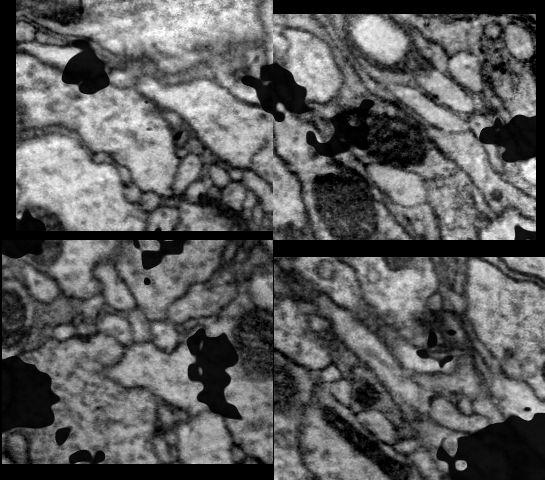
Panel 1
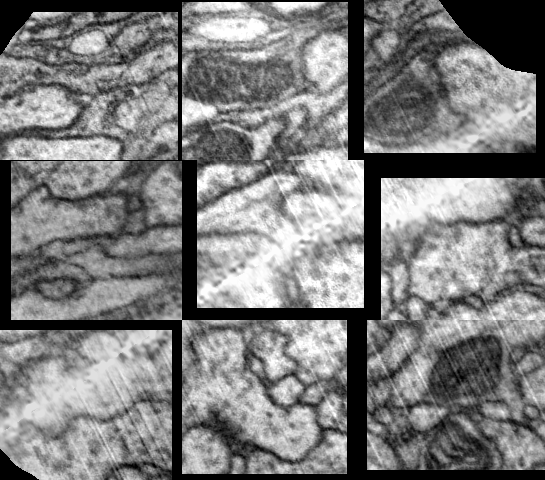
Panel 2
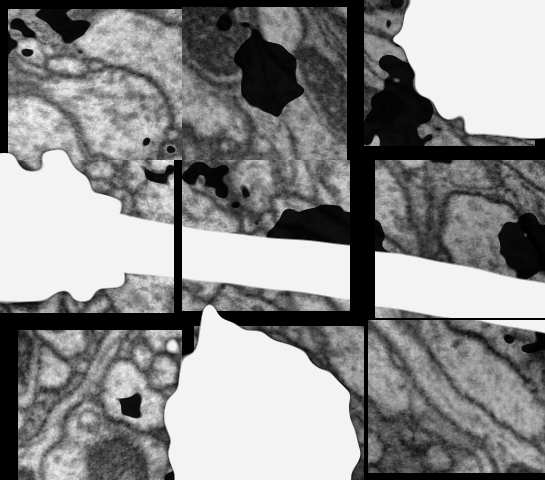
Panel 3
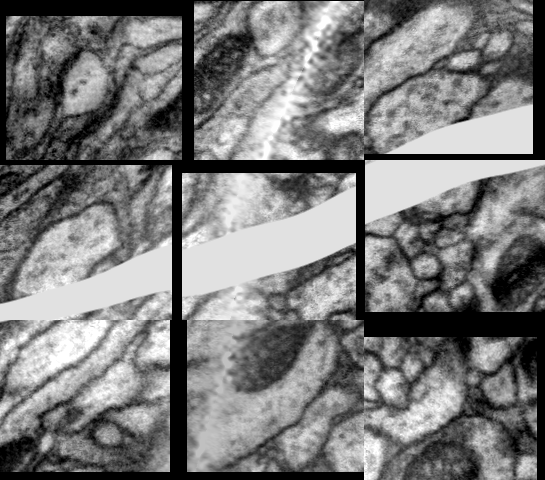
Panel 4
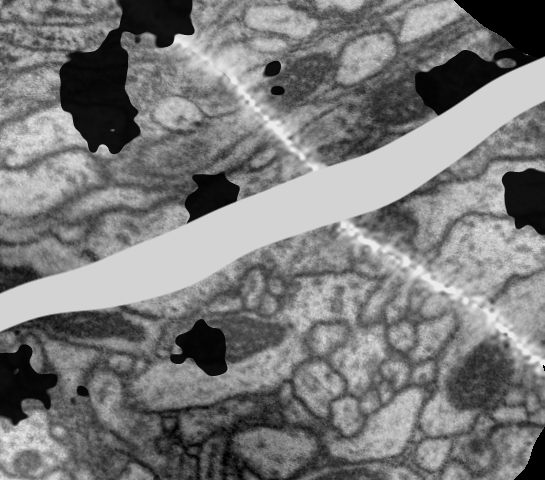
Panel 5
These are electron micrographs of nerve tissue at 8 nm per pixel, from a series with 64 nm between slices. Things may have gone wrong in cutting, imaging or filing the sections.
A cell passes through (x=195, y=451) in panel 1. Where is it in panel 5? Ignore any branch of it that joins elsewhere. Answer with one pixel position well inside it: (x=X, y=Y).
(x=270, y=453)

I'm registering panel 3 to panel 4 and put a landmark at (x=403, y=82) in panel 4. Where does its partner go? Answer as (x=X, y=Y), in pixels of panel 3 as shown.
(x=131, y=72)

